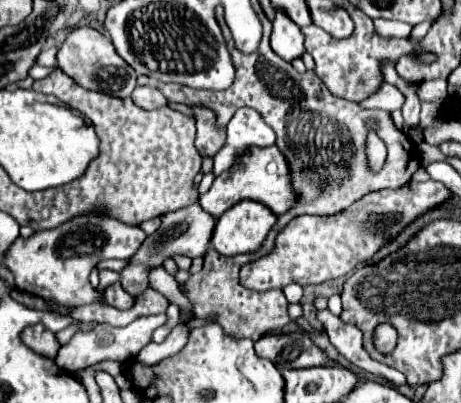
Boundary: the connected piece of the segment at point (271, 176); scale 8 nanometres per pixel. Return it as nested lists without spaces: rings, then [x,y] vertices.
[[[268,146],[268,148],[256,148],[252,150],[252,154],[244,154],[244,158],[240,158],[240,162],[236,162],[236,166],[228,170],[228,174],[216,176],[212,188],[206,194],[202,194],[198,202],[208,214],[214,214],[214,218],[220,218],[228,208],[232,208],[234,204],[242,200],[262,202],[274,214],[284,214],[296,204],[296,198],[298,196],[292,190],[290,170],[284,156],[280,154],[278,146]]]

